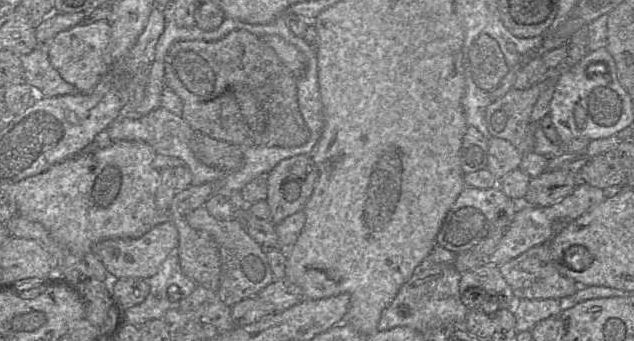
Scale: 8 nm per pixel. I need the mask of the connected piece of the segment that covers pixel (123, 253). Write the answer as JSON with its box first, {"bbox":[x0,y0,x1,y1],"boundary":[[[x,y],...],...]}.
{"bbox":[93,221,179,280],"boundary":[[[169,221],[156,225],[135,239],[106,239],[93,245],[94,255],[103,263],[111,280],[133,277],[149,279],[157,274],[165,259],[176,253],[179,233],[176,225]]]}

